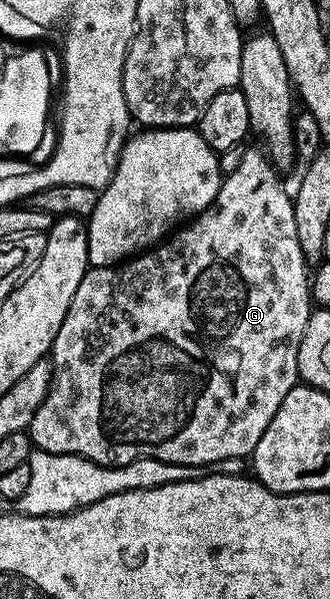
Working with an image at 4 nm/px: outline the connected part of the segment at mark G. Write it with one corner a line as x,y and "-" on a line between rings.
247,147
240,158
240,166
236,166
232,174
223,176
222,185
213,202
189,223
179,227
169,238
125,262
108,268
87,270
76,289
76,295
72,297
72,306
68,306
68,314
64,314
64,322
60,322
60,334
56,334
54,345
48,353
52,366
50,389
40,402
40,410
36,410
28,429
31,445
37,451
79,456
109,468
133,460
198,468
201,464
238,460
241,456
249,457
253,453
256,442
260,442
260,434
264,434
264,430
268,430
268,422
272,422
272,414
280,410
280,402
284,402
288,390
299,383
300,342
304,338
304,330
312,311
312,272
306,256
300,250
300,238
296,238
294,201
278,176
281,176
279,169
275,168
261,147

